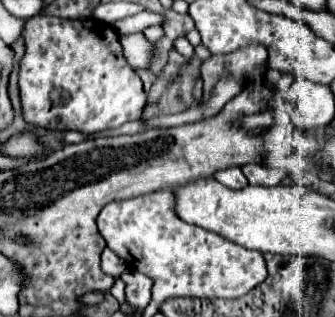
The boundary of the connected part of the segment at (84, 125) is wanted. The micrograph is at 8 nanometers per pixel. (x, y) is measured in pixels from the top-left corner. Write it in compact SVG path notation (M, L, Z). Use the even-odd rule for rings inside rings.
M34 16L24 28L26 56L20 64L24 118L38 126L98 132L138 120L146 92L136 70L126 62L118 32L94 18L68 20Z

